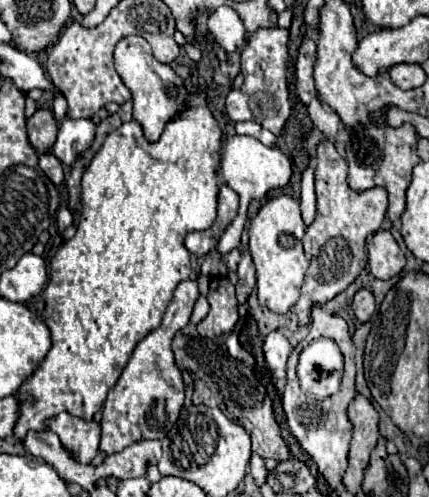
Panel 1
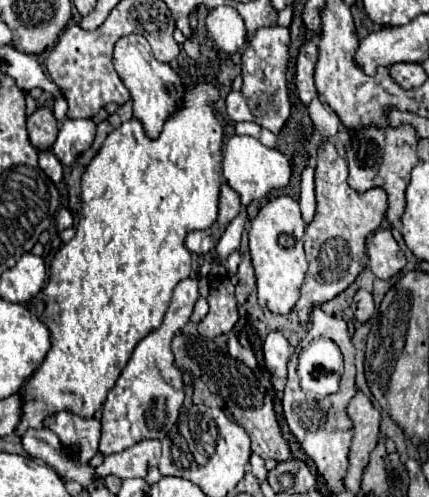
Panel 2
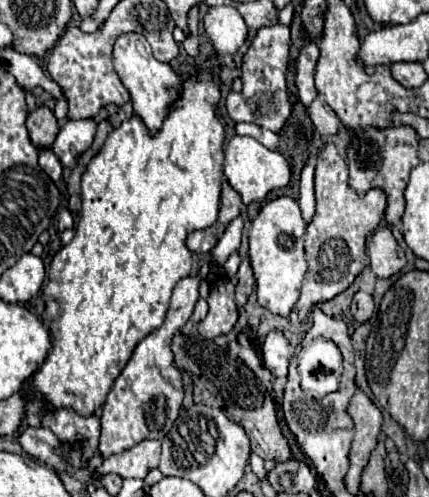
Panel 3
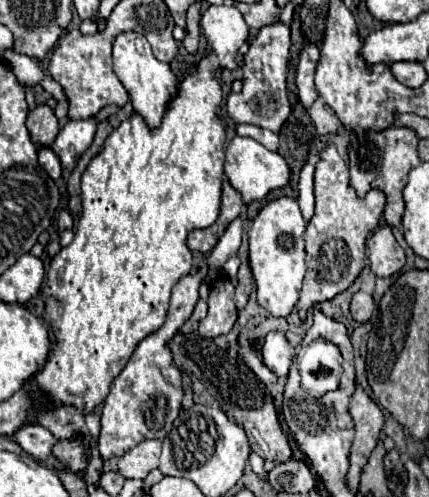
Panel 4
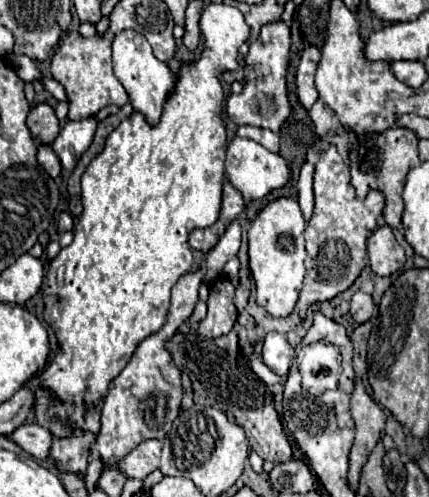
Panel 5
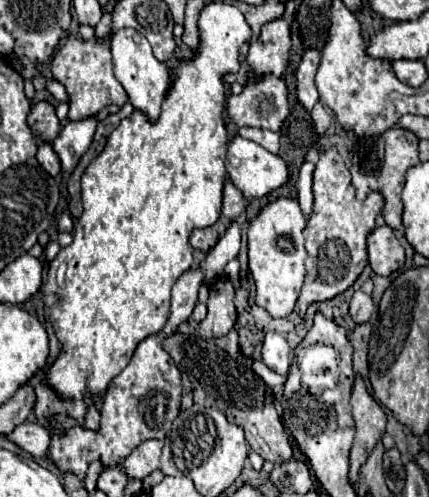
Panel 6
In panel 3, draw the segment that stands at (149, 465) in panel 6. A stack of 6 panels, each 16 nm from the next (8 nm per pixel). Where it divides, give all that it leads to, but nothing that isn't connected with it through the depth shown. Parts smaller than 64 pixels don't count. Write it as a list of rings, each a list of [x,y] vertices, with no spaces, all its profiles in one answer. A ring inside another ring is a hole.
[[[142,440],[138,446],[132,446],[122,454],[105,459],[96,472],[100,476],[115,473],[123,479],[144,479],[150,468],[158,466],[158,460],[160,460],[160,440]]]

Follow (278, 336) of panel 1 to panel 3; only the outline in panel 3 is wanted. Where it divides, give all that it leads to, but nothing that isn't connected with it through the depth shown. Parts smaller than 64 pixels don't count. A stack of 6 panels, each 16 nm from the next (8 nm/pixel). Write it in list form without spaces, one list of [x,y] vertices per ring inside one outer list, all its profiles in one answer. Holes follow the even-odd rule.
[[[270,332],[264,340],[262,346],[264,354],[264,366],[276,376],[276,378],[286,378],[288,374],[288,362],[294,354],[294,348],[288,344],[282,332]]]

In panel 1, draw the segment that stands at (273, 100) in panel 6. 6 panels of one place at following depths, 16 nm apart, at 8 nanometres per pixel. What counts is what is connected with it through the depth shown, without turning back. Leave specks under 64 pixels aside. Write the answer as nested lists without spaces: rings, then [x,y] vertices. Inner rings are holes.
[[[260,28],[242,48],[242,74],[244,84],[238,90],[230,90],[226,96],[226,114],[232,122],[254,120],[274,134],[280,134],[290,116],[290,96],[286,82],[288,60],[288,30]]]

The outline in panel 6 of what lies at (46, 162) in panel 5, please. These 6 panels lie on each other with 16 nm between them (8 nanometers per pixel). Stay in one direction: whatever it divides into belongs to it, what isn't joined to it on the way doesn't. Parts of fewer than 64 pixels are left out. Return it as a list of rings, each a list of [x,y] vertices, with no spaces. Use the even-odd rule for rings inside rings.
[[[40,144],[38,146],[38,162],[40,162],[40,166],[50,174],[50,176],[58,176],[60,174],[60,160],[58,160],[58,156],[56,156],[56,152],[52,150],[52,146],[50,144]]]

